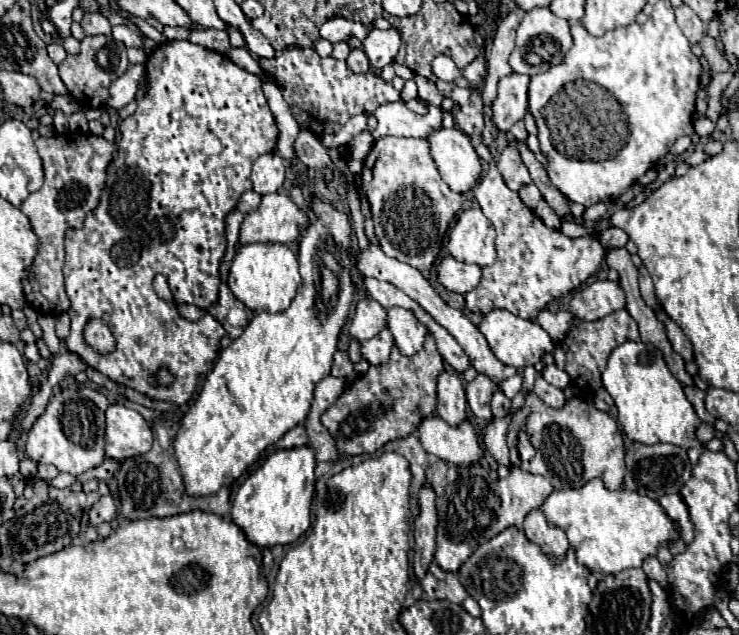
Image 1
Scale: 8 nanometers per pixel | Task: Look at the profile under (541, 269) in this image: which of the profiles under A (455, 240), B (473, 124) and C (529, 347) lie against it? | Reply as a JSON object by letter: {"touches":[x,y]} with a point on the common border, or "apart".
{"A":{"touches":[495,235]},"B":"apart","C":{"touches":[508,311]}}

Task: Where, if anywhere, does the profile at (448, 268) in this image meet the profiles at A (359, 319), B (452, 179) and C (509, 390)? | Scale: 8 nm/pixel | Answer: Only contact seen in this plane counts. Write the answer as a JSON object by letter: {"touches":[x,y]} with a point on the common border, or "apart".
{"A":"apart","B":"apart","C":"apart"}

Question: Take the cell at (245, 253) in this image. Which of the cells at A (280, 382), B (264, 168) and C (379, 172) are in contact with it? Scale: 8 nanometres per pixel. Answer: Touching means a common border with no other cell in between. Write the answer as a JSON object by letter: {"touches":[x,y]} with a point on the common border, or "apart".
{"A":{"touches":[295,293]},"B":"apart","C":"apart"}

